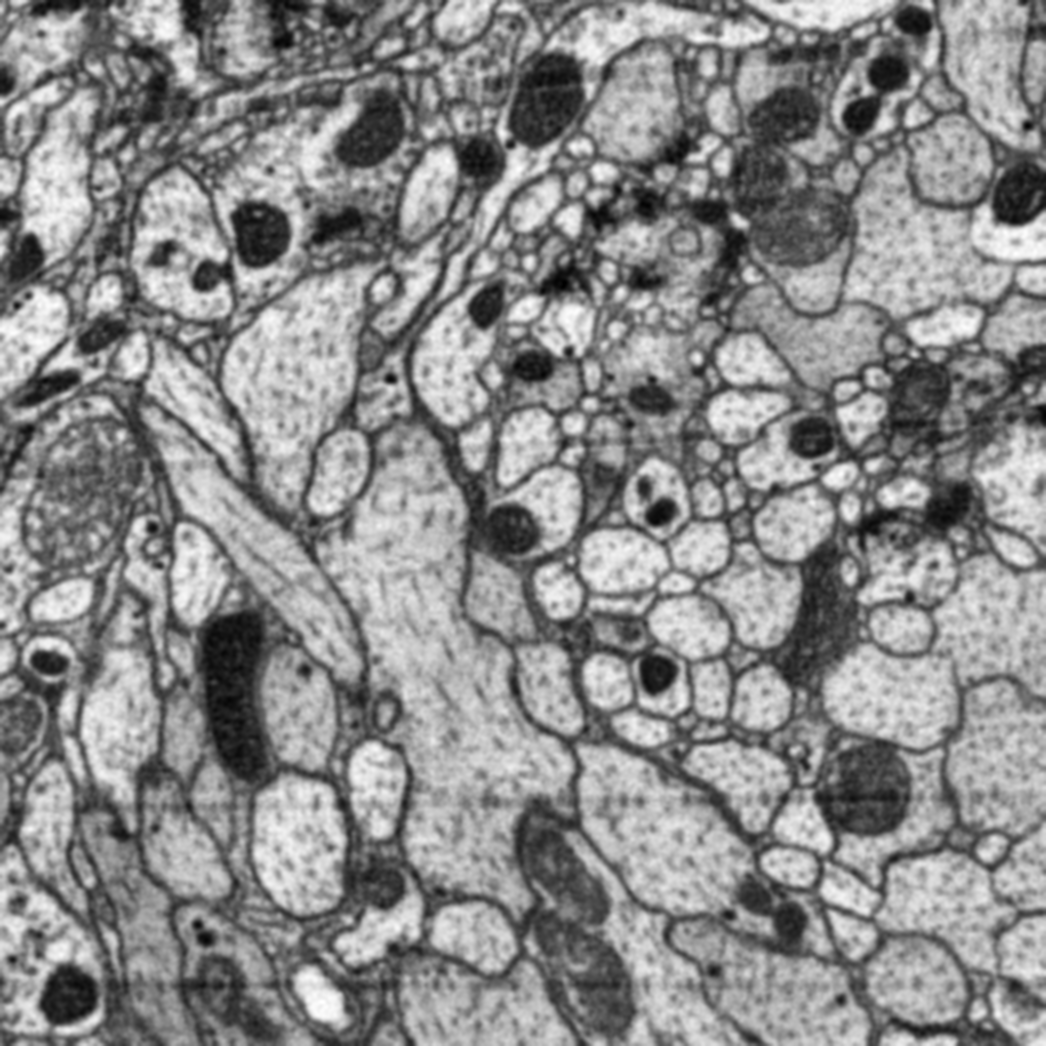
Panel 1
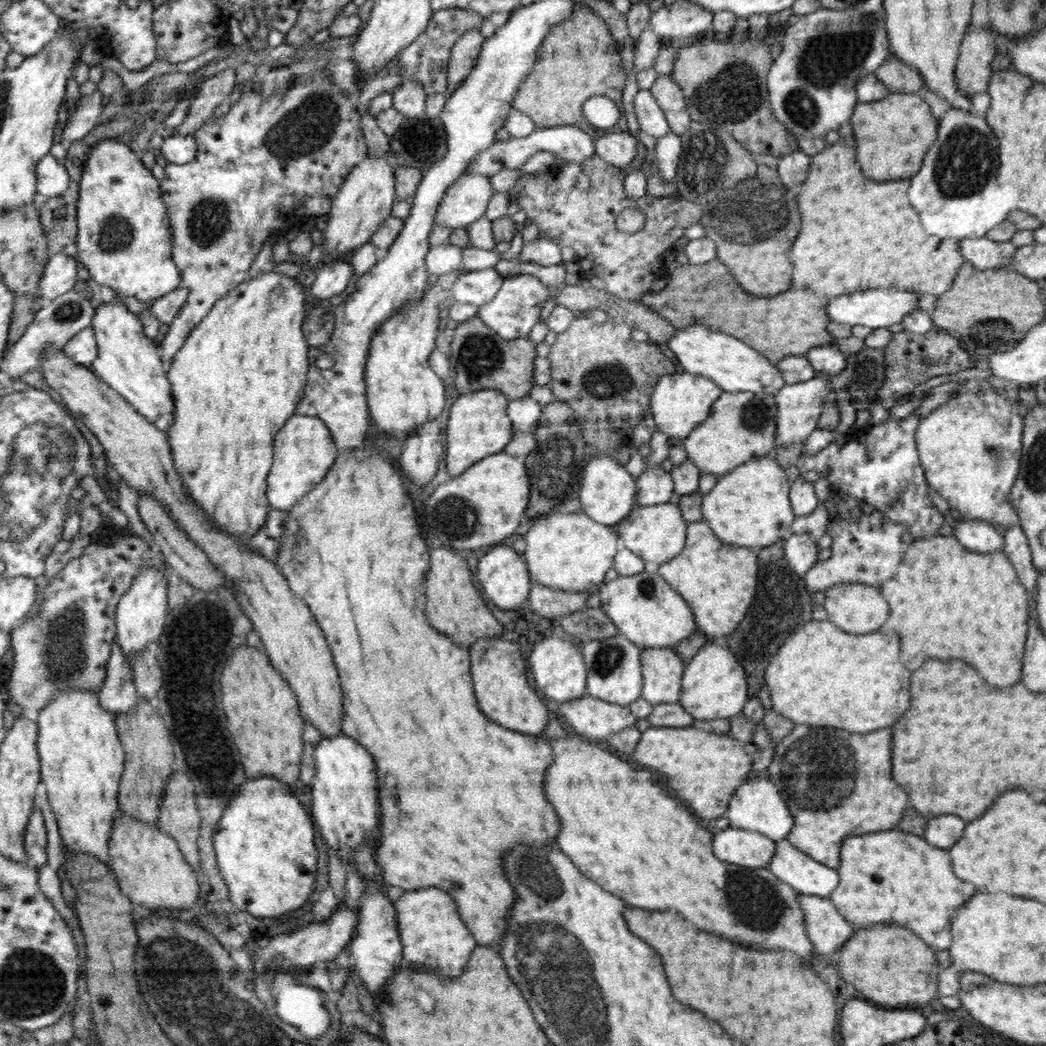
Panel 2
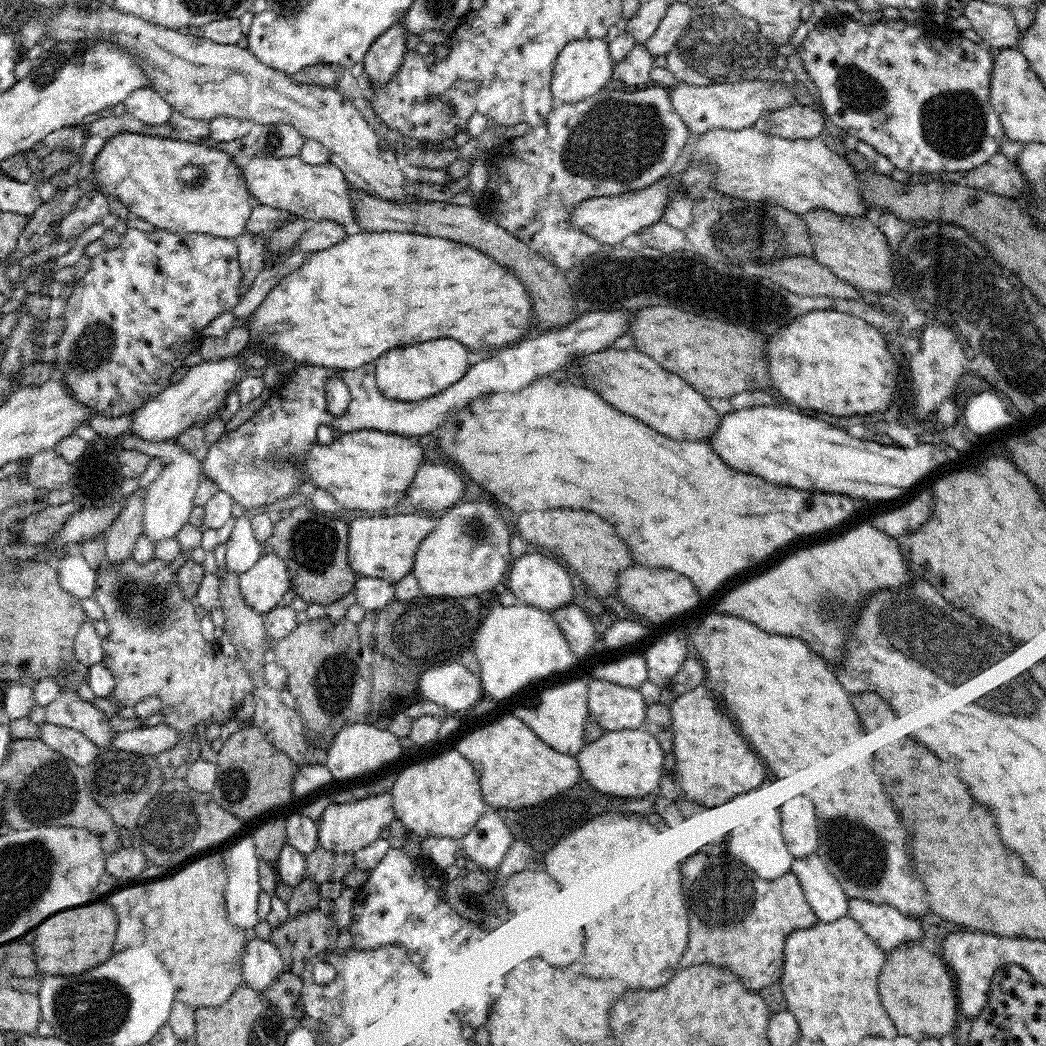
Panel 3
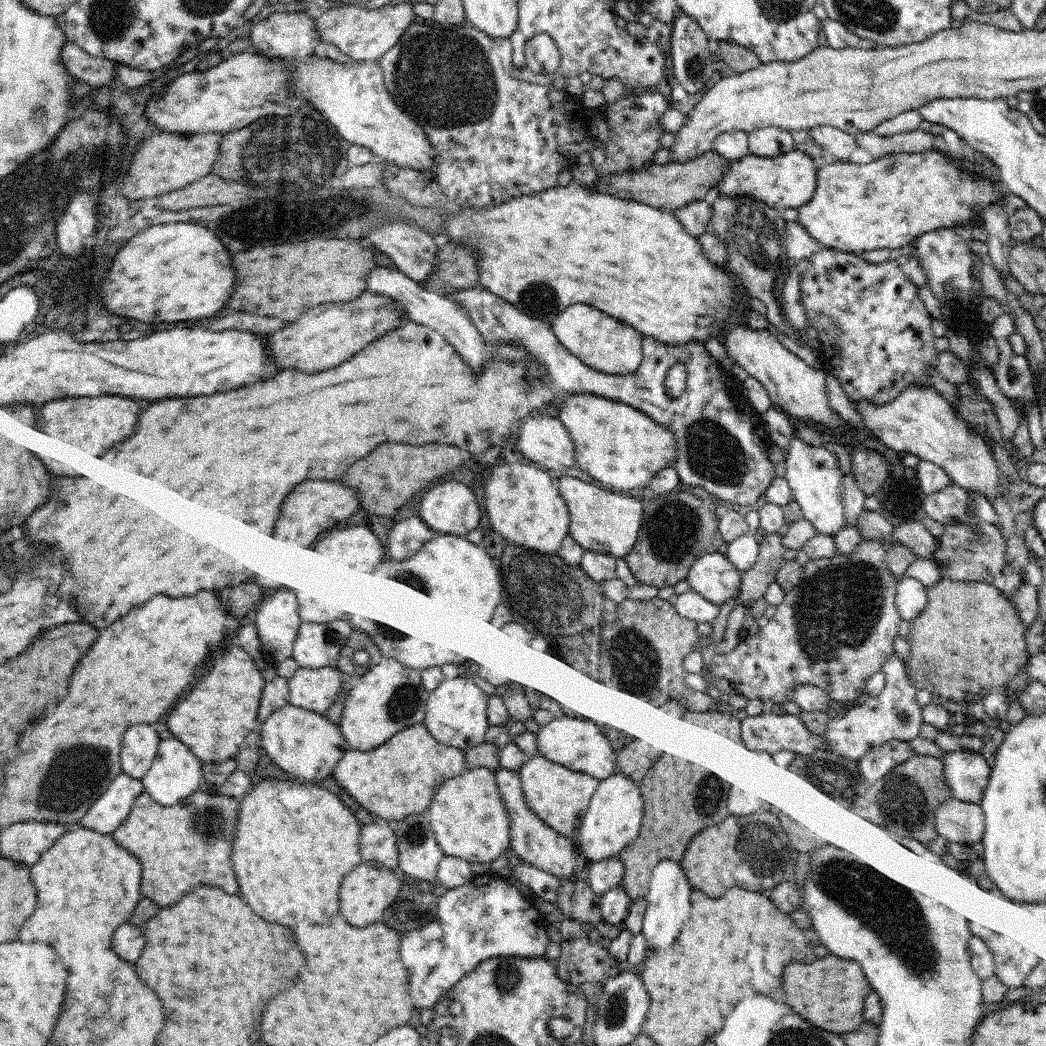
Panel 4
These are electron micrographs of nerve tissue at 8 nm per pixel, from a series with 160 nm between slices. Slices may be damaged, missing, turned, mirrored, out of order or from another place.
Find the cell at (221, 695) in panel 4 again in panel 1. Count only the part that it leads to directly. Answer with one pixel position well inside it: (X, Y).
(754, 780)

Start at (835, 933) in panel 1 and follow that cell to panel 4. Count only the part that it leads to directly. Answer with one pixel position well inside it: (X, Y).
(24, 843)

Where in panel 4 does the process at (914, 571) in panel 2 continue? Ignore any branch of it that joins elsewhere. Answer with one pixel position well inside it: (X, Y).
(354, 985)

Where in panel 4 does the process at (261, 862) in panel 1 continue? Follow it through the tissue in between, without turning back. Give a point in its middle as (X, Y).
(174, 272)

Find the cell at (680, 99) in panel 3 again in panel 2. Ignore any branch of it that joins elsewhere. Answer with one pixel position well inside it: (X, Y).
(10, 787)

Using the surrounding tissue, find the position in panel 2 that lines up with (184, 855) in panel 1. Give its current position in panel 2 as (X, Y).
(141, 843)

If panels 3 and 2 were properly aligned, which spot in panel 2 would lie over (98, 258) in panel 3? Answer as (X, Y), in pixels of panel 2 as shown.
(199, 137)

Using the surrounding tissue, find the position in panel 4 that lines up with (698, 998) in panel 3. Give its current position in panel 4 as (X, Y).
(223, 928)

